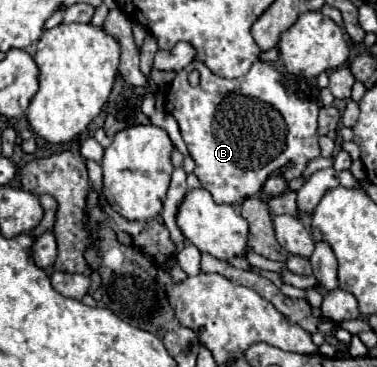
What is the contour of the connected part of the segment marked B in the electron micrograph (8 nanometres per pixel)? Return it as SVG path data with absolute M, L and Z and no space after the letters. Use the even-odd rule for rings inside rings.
M195 60L185 70L179 70L175 74L175 80L171 82L171 88L167 92L165 108L179 122L181 136L185 138L189 154L197 166L195 176L217 204L243 204L245 198L261 192L269 176L285 176L285 180L289 182L293 178L299 178L311 160L321 158L317 134L317 104L301 100L295 94L287 92L287 88L281 84L279 72L271 64L261 60L257 60L245 76L231 80L215 76L213 72L209 72L209 68L205 68L205 64ZM193 70L201 72L199 86L189 84L189 72Z

